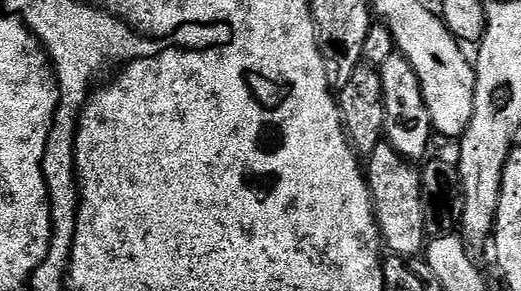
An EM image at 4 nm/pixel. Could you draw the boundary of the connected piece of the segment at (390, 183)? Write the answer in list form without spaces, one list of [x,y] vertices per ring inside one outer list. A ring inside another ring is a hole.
[[[382,142],[373,150],[372,155],[367,157],[366,179],[372,194],[372,203],[376,205],[376,220],[380,226],[382,240],[388,243],[388,252],[397,256],[419,257],[430,240],[427,226],[429,213],[424,210],[426,193],[423,188],[421,169],[413,161],[406,159],[392,143]]]

